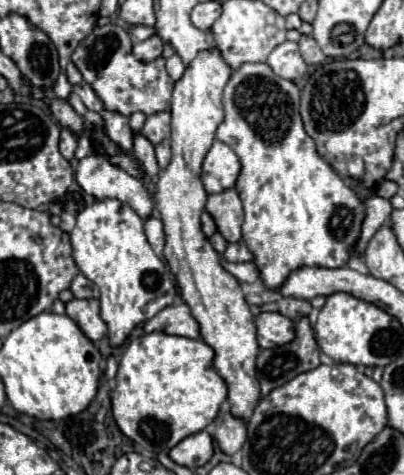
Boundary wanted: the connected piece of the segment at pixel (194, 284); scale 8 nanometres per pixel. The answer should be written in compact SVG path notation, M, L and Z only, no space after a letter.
M214 46L198 52L190 66L186 66L182 78L174 84L170 100L172 162L156 182L154 208L164 222L164 258L170 272L176 276L182 300L200 324L200 336L214 350L214 368L228 386L230 412L236 418L248 420L260 400L260 382L256 380L256 356L260 346L256 342L254 314L244 300L238 280L220 266L220 254L212 248L200 228L200 214L206 204L206 190L200 178L202 160L216 138L218 124L224 118L220 98L230 74L230 66L226 66L220 50Z

